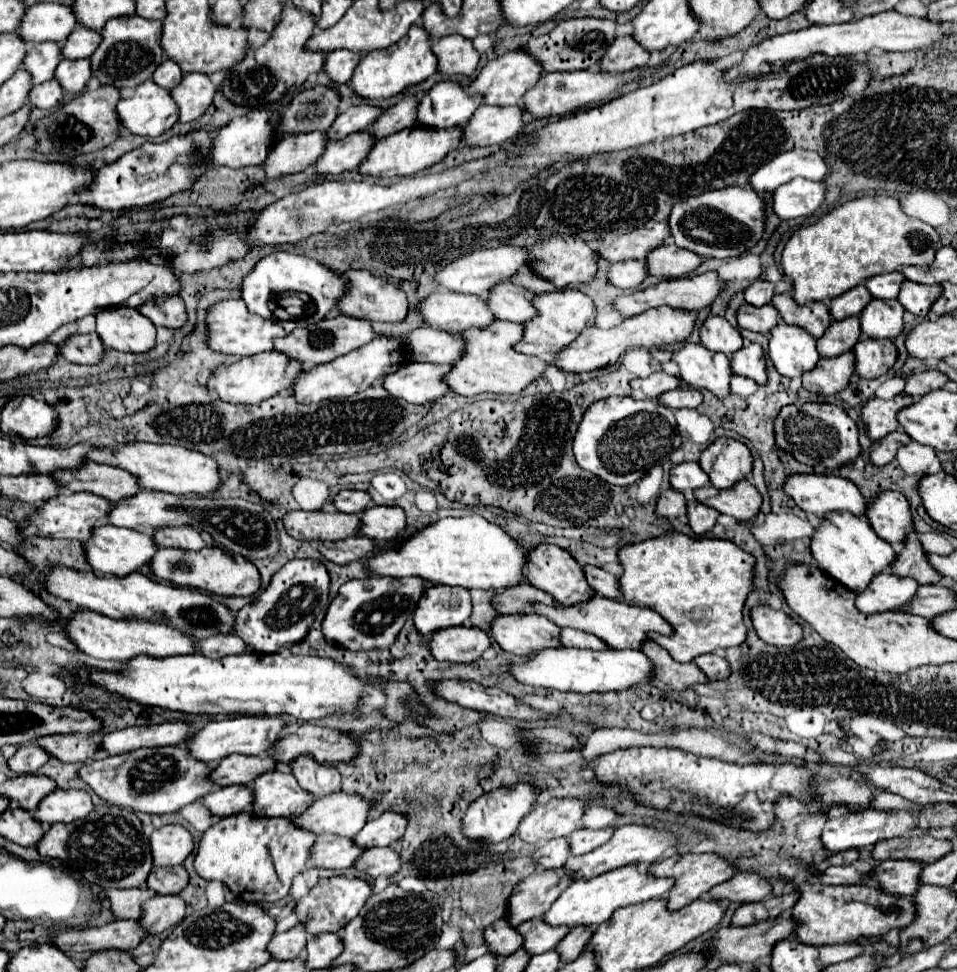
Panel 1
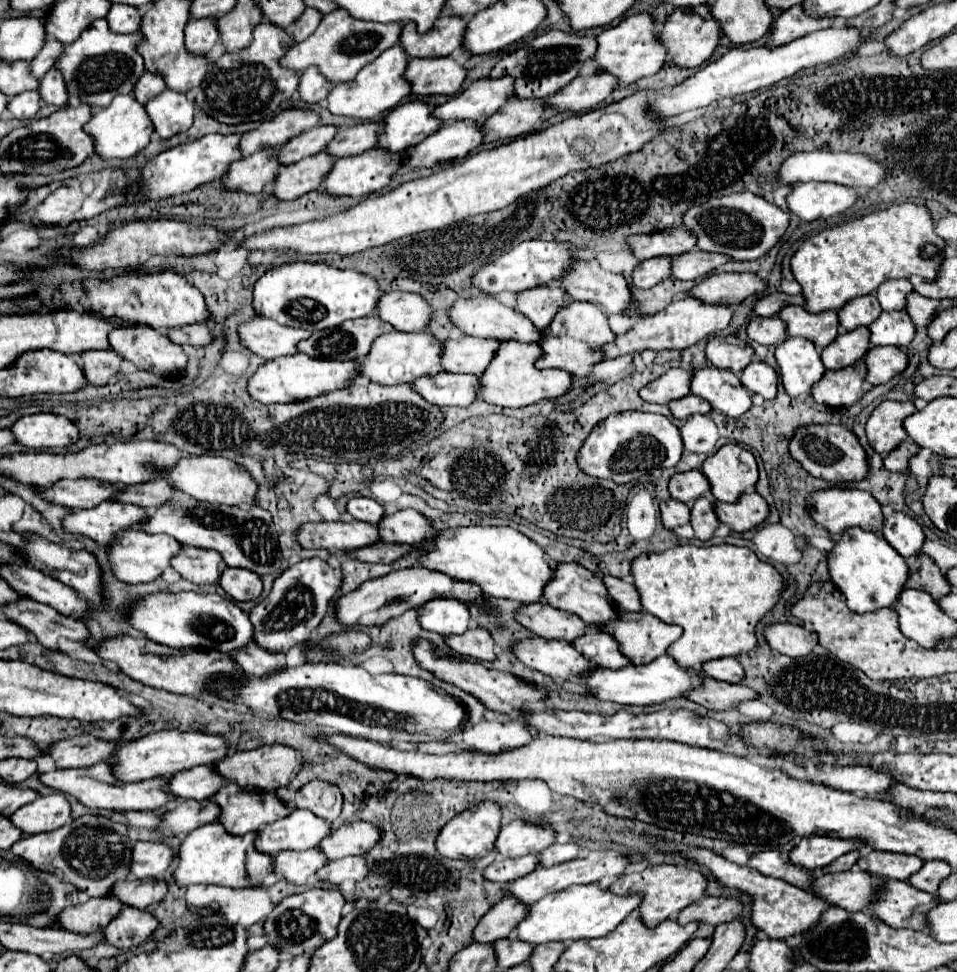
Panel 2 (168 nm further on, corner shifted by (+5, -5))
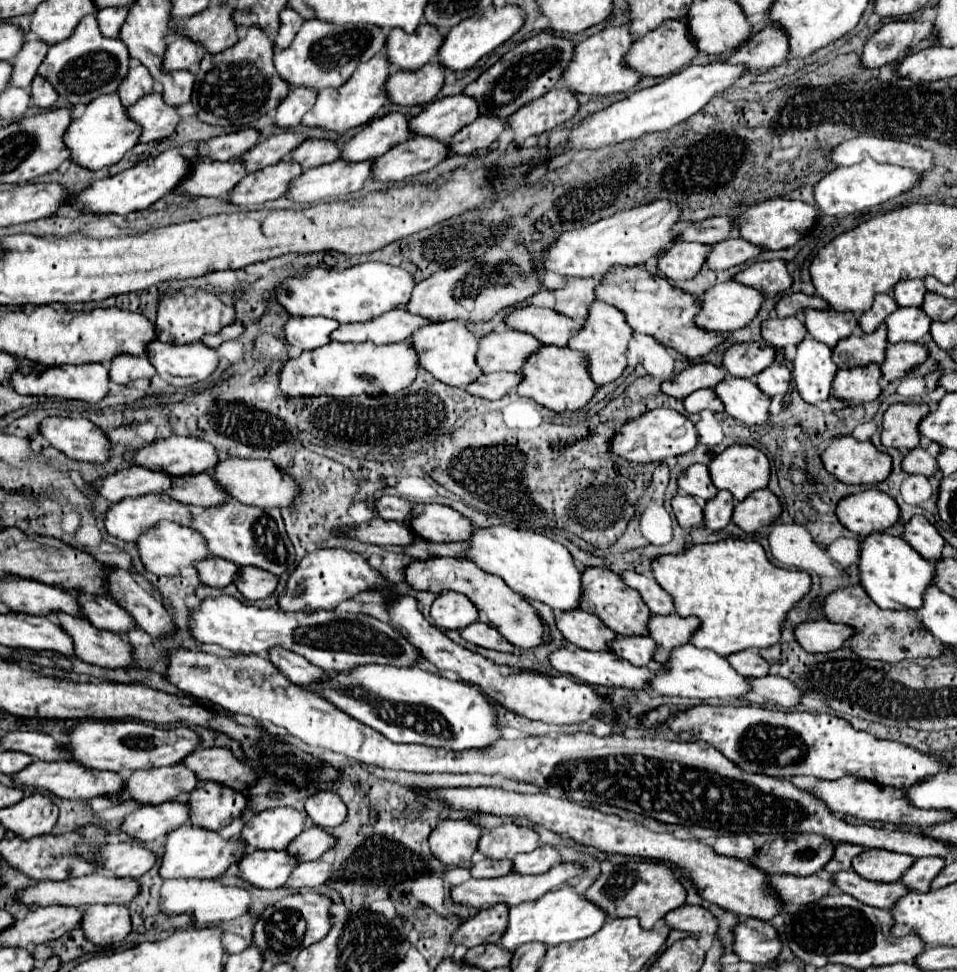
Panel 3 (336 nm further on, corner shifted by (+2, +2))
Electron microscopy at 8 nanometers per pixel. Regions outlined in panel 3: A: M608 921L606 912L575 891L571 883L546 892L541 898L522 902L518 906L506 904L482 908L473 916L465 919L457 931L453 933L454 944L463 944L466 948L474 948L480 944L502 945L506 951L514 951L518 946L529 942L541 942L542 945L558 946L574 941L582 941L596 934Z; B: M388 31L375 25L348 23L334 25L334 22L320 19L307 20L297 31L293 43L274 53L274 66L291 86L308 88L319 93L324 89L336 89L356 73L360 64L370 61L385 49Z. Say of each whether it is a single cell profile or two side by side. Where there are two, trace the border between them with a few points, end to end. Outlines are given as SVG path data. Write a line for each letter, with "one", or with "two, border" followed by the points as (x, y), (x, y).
A: two, border (510, 906), (508, 908), (508, 921), (505, 925), (505, 931), (498, 939), (499, 942)
B: one

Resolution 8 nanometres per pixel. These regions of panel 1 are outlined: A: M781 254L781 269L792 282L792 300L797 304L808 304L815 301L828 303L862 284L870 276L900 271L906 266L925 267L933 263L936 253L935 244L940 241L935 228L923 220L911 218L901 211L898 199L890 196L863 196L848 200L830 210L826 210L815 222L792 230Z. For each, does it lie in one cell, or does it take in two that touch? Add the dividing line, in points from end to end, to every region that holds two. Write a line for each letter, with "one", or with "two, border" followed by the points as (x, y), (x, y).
A: one

